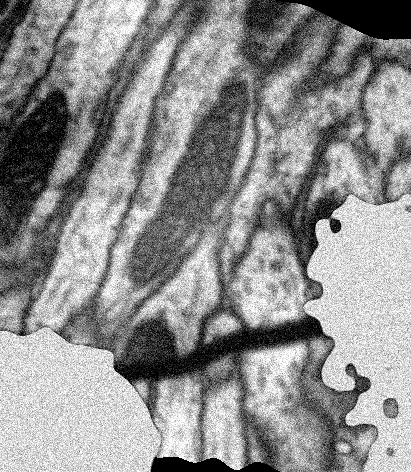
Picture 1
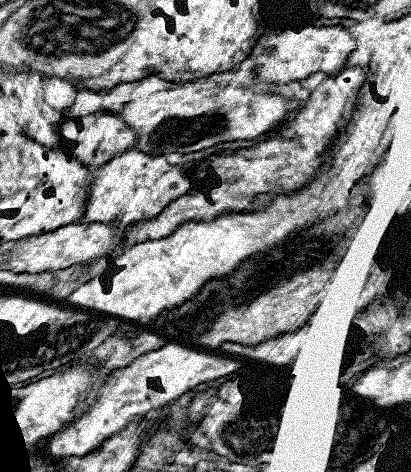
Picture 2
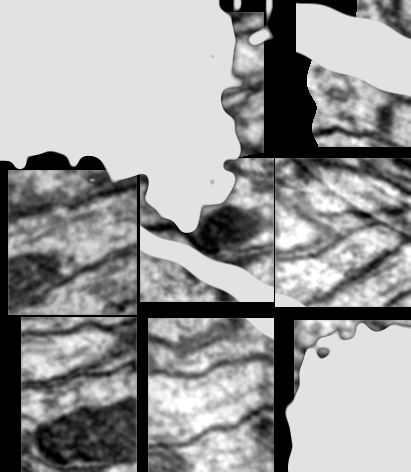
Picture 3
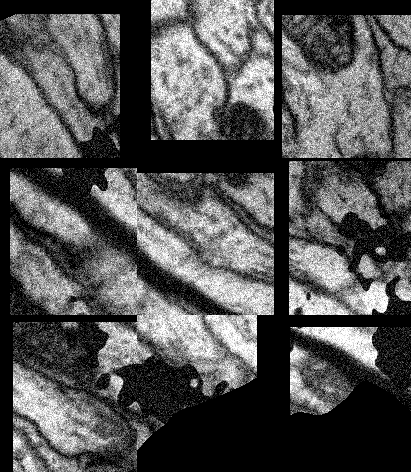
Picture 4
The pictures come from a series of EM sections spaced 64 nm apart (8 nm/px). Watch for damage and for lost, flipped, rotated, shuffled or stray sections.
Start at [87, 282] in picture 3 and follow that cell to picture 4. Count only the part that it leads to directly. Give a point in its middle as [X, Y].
[71, 420]

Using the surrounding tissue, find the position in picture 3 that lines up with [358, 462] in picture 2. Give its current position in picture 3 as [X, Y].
[123, 464]

